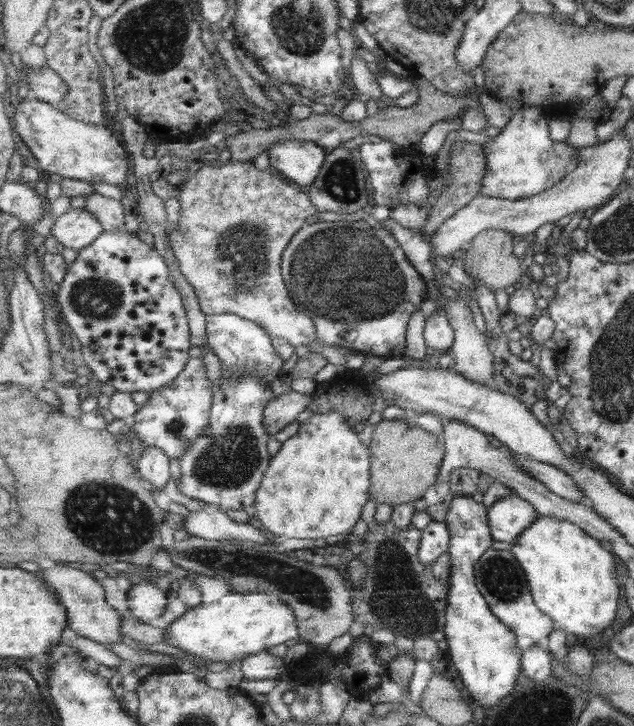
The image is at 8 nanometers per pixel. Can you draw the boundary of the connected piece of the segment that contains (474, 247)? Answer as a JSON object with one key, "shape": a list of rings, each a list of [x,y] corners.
{"shape":[[[485,230],[477,236],[471,244],[471,248],[467,250],[467,258],[462,262],[466,274],[471,280],[477,281],[481,279],[483,283],[487,283],[493,290],[505,289],[507,286],[513,286],[523,276],[520,257],[515,256],[515,238],[518,234],[506,232],[505,230]]]}

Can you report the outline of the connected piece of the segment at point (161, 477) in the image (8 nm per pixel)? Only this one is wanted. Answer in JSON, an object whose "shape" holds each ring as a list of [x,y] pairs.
{"shape":[[[143,444],[143,450],[136,465],[146,484],[150,483],[153,488],[163,489],[172,478],[170,460],[165,450]]]}

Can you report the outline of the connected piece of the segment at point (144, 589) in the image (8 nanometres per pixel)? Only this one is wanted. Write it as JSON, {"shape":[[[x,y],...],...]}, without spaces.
{"shape":[[[153,582],[134,584],[126,596],[126,604],[135,618],[144,622],[161,617],[169,604],[169,598],[167,598],[165,591],[159,590],[159,587],[155,588]]]}

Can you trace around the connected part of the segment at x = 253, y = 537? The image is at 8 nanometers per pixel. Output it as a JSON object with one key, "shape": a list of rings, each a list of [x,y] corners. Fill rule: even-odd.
{"shape":[[[206,509],[189,512],[184,517],[185,530],[192,536],[205,540],[250,540],[259,544],[271,544],[271,540],[255,526],[247,522],[235,522],[225,511]]]}

